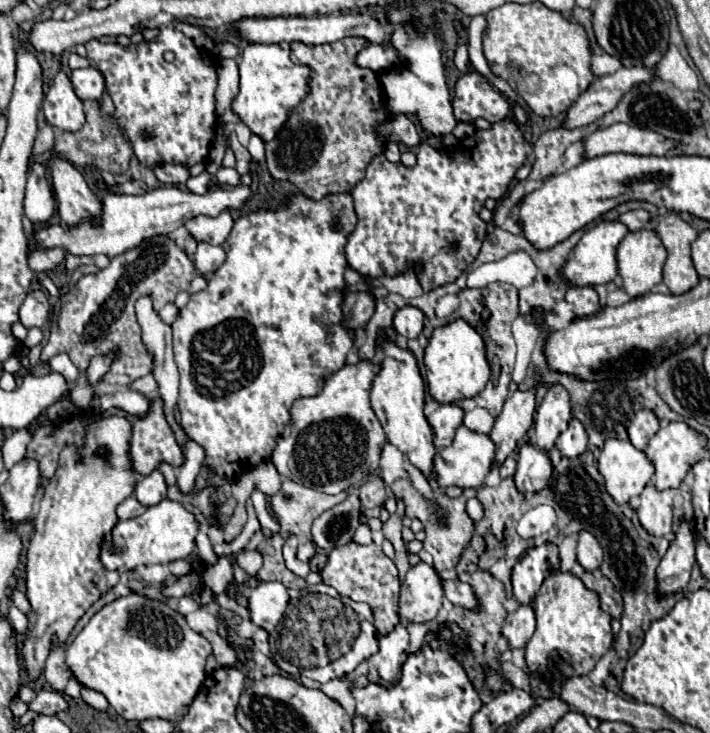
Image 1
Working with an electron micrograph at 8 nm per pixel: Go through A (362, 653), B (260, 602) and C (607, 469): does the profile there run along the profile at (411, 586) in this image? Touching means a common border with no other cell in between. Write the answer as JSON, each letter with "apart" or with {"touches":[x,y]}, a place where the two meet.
{"A":"apart","B":"apart","C":"apart"}

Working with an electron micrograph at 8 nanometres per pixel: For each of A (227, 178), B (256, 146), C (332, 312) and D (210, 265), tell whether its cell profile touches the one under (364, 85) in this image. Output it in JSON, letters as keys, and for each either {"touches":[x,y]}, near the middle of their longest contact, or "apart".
{"A":"apart","B":{"touches":[265,152]},"C":{"touches":[324,196]},"D":"apart"}

